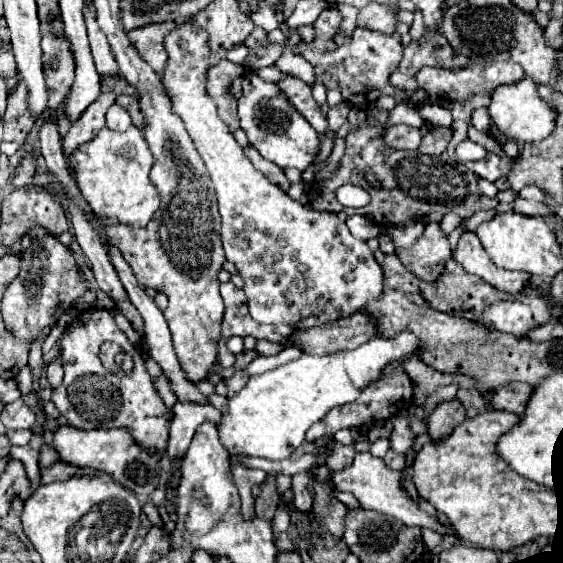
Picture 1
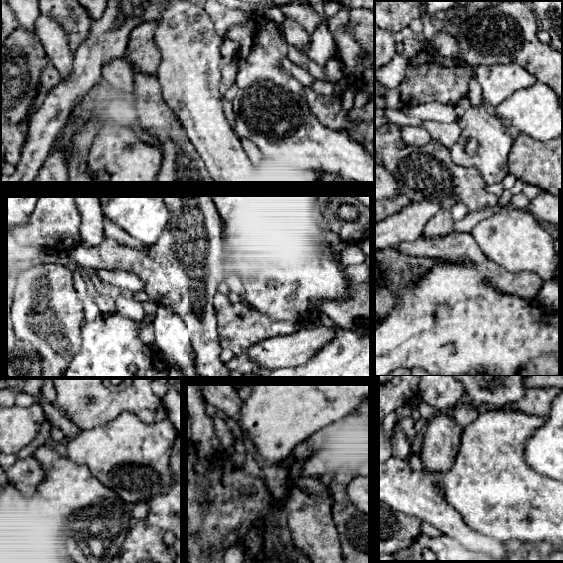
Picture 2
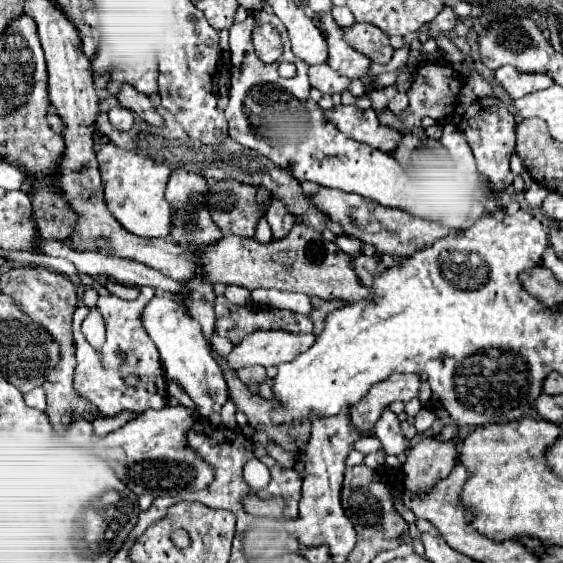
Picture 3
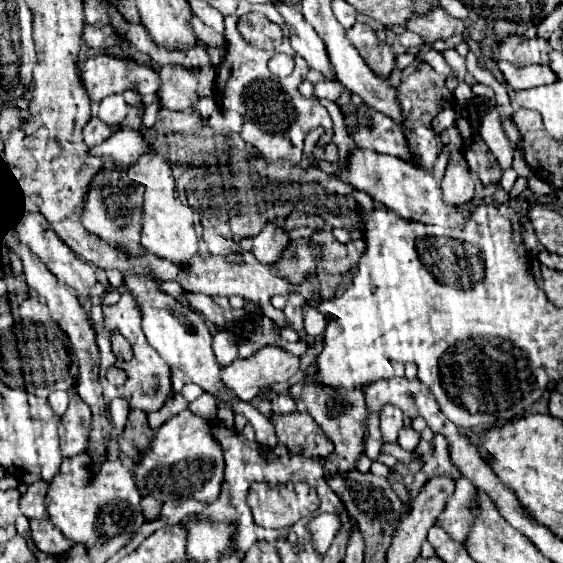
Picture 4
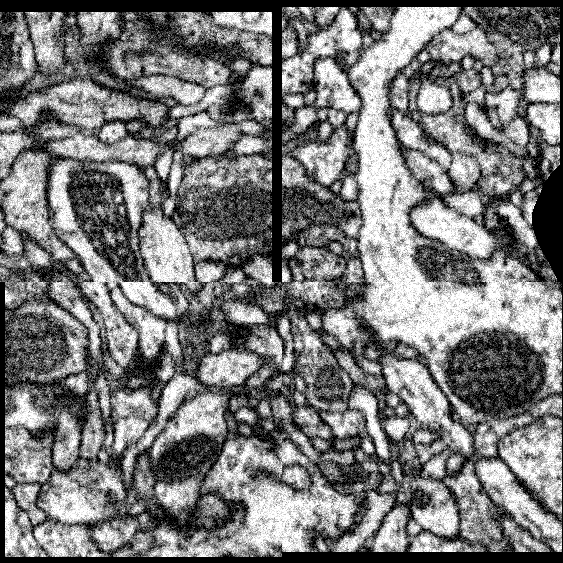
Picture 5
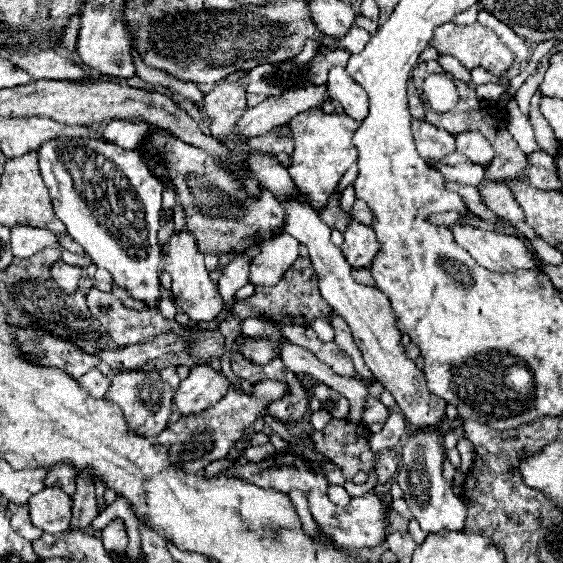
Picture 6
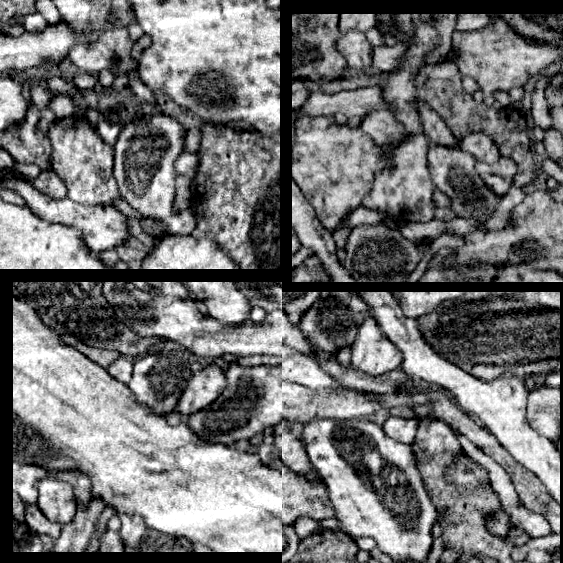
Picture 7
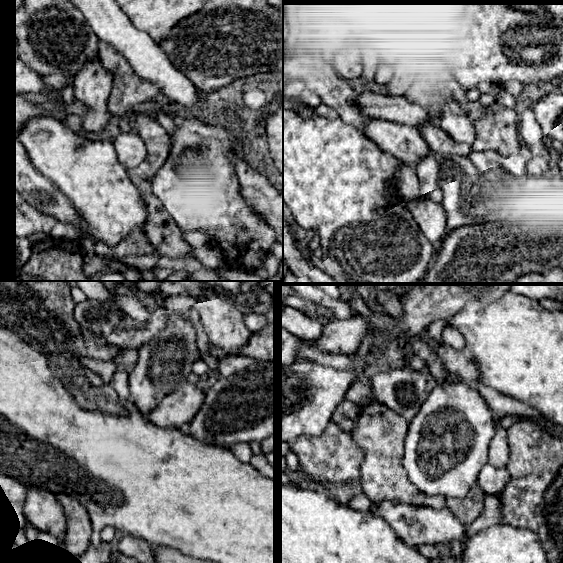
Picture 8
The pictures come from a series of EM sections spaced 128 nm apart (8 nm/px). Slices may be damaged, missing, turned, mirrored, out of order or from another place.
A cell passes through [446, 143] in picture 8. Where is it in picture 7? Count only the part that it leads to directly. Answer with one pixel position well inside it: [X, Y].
[437, 131]

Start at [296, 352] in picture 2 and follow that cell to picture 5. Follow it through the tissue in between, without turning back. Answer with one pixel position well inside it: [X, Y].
[230, 369]

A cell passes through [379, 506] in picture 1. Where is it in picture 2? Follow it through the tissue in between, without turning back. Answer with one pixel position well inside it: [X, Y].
[417, 495]

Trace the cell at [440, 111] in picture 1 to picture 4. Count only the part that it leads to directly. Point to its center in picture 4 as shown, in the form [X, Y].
[352, 71]

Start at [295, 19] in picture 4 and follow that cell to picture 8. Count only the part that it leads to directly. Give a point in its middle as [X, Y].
[405, 144]

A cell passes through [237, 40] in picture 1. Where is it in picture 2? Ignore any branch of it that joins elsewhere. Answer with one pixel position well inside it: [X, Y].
[224, 18]

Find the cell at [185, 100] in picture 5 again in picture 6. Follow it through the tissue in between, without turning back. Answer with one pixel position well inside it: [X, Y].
[104, 44]

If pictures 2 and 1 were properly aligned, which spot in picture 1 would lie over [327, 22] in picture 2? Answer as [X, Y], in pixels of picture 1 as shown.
[329, 29]

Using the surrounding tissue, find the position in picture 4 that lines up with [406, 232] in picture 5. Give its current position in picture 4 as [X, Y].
[401, 219]

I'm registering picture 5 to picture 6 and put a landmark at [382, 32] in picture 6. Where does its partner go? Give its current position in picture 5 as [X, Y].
[378, 38]

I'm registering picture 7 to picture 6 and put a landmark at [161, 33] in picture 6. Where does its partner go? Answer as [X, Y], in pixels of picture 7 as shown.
[439, 324]

